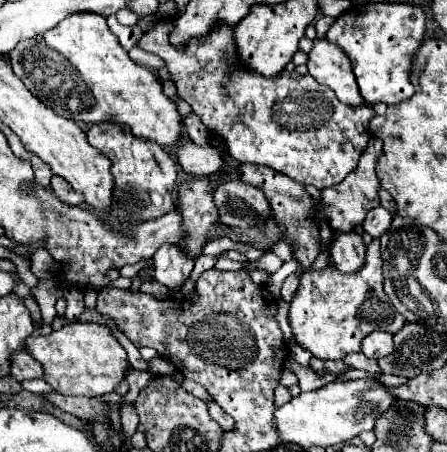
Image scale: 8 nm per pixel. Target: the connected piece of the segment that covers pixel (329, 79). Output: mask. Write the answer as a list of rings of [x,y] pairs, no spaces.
[[[314,39],[314,47],[308,53],[308,73],[318,83],[330,87],[342,103],[352,107],[368,107],[368,103],[360,99],[350,59],[342,53],[340,47],[328,43],[326,39]]]

